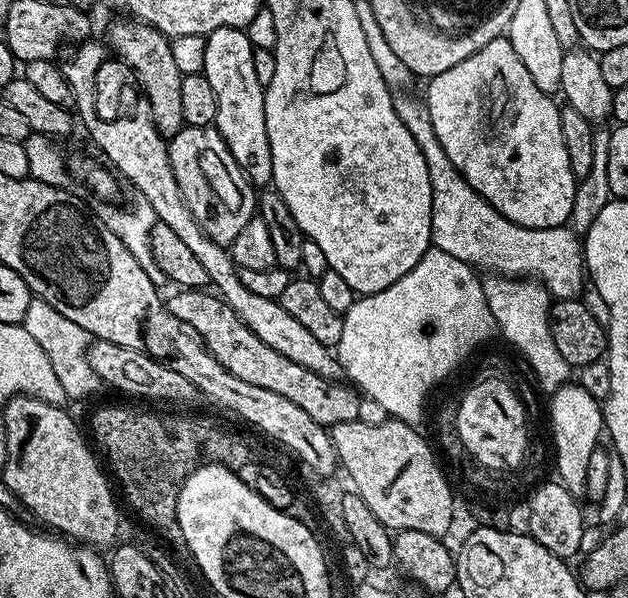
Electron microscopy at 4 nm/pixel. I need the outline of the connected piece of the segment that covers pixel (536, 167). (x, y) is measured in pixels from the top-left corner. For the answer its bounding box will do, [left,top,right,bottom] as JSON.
[425,36,578,227]

